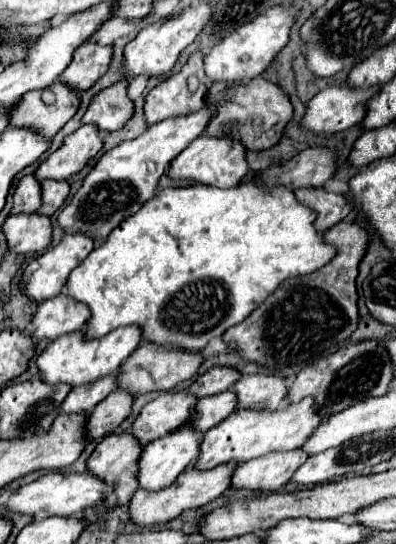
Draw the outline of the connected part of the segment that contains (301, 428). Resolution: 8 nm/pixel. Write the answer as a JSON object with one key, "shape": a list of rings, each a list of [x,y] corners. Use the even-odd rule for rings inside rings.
{"shape":[[[302,399],[300,403],[286,405],[284,409],[270,411],[234,411],[228,419],[224,419],[220,425],[212,427],[202,443],[200,443],[200,455],[196,463],[192,463],[192,469],[208,471],[224,463],[244,463],[256,457],[264,457],[274,451],[292,451],[302,447],[302,443],[308,439],[308,435],[314,431],[314,427],[320,423],[320,415],[312,407],[312,399]]]}

